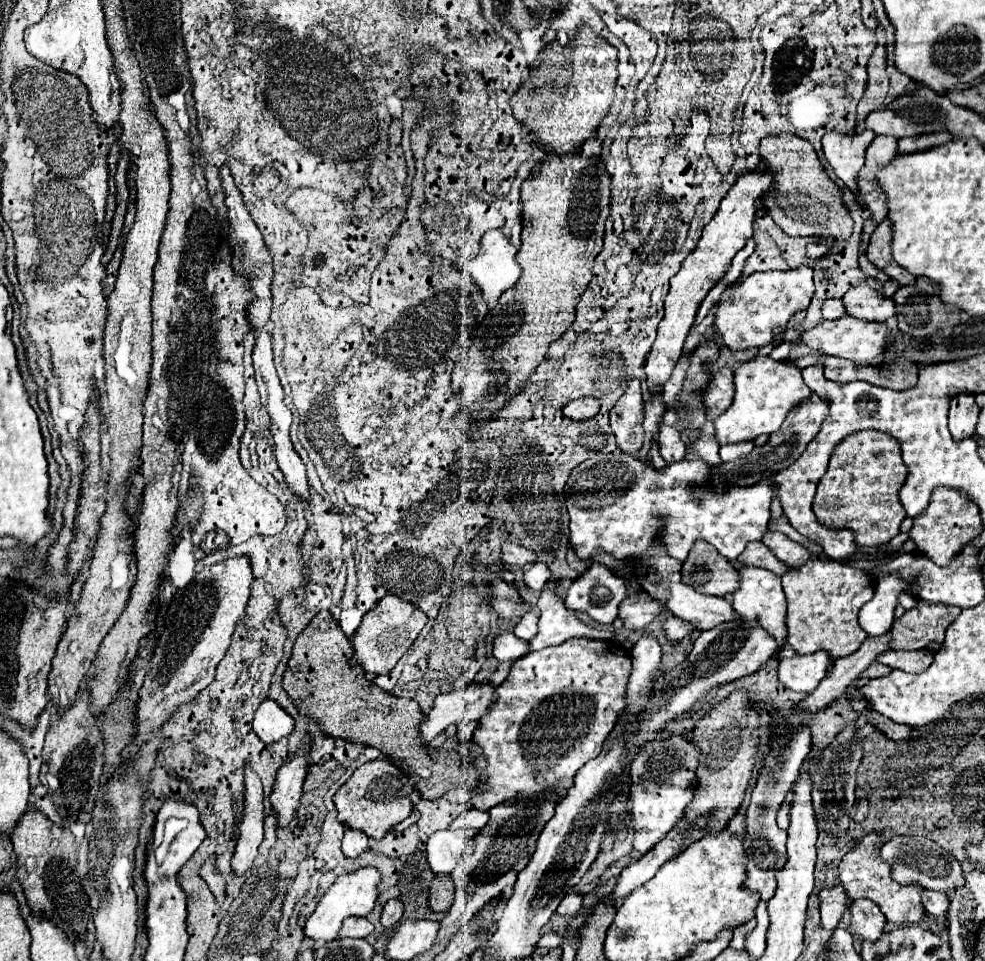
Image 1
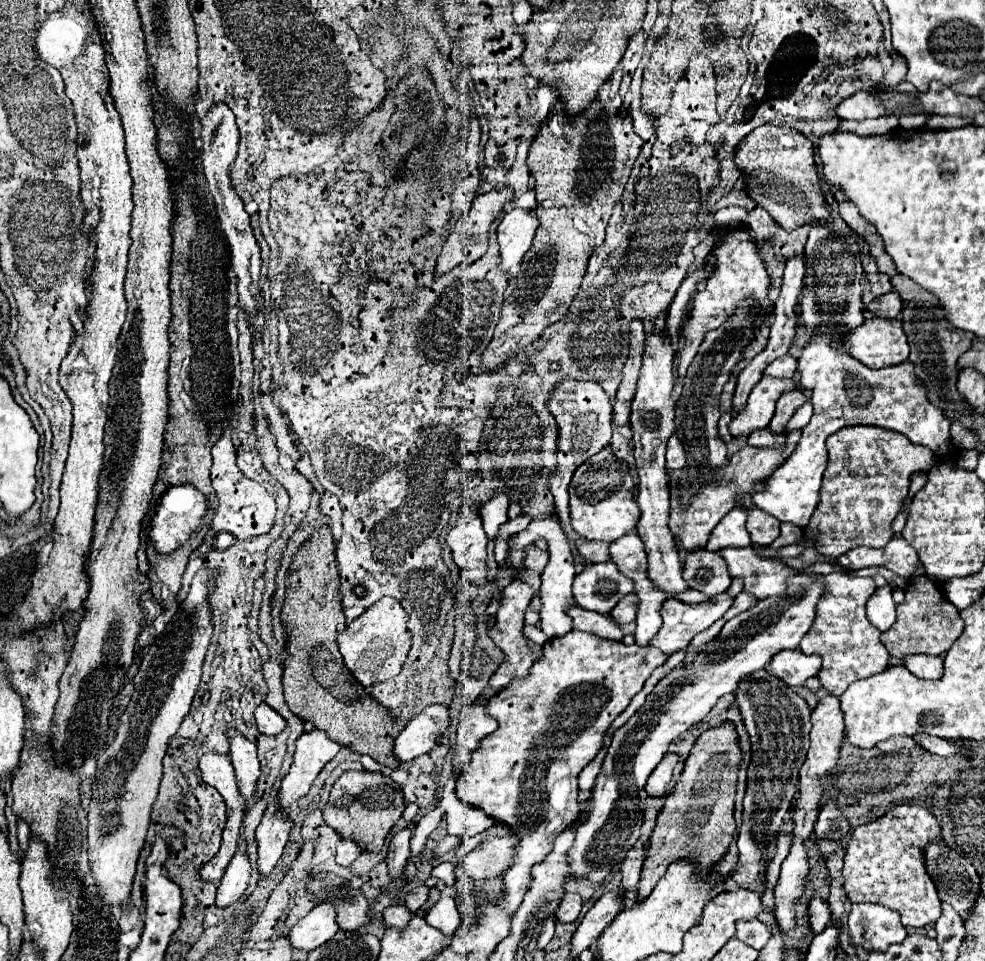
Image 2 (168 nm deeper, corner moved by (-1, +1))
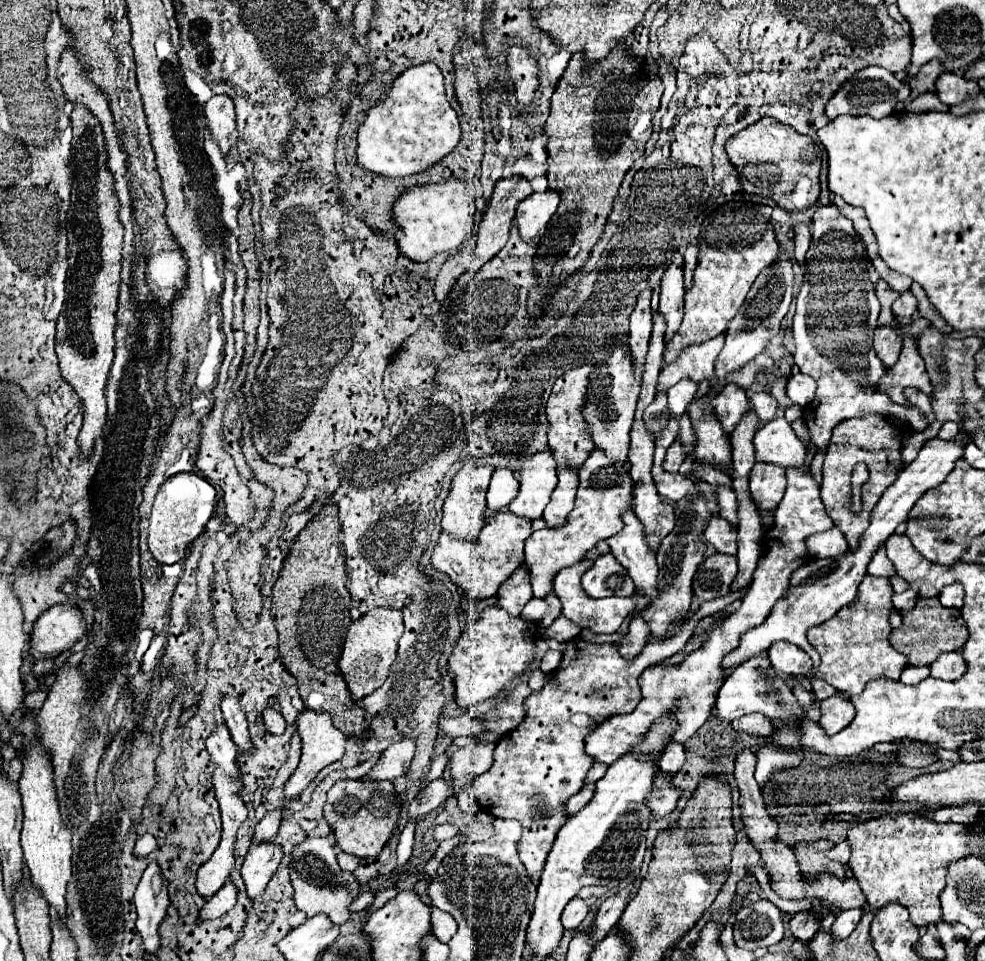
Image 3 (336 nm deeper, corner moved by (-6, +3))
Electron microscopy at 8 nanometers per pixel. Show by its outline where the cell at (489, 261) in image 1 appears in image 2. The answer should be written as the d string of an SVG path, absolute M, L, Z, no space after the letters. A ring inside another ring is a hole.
M512 208L504 214L498 224L498 244L502 250L500 270L514 274L520 268L520 262L528 248L532 246L532 238L538 228L538 216L534 210Z

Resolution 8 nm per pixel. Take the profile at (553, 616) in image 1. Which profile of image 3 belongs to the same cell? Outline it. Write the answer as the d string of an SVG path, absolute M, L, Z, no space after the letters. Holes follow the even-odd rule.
M561 466L555 494L551 494L551 502L547 504L547 510L543 514L547 528L561 528L567 524L567 516L573 510L577 484L579 484L577 470Z

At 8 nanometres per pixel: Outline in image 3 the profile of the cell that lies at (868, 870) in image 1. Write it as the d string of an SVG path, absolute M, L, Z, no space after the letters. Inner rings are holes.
M919 812L885 814L855 824L847 840L851 842L849 866L871 908L883 908L889 902L909 910L915 926L937 924L943 920L939 896L945 886L945 866L969 856L965 824L941 824L923 818Z

